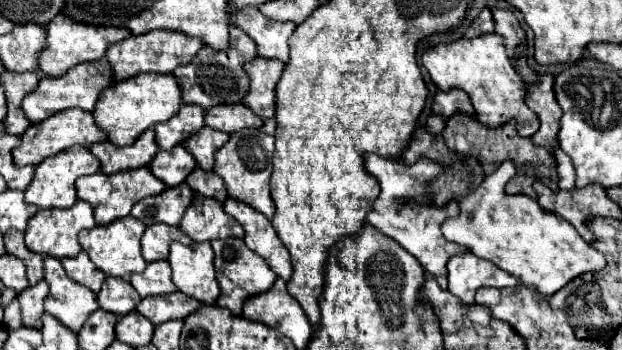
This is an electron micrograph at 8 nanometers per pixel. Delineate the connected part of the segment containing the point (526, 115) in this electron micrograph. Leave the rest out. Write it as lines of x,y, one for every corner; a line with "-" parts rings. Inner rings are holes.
482,35
476,39
458,39
454,43
440,43
422,55
422,65
428,69
432,81
440,91
460,89
468,93
470,103
478,113
478,121
486,127
502,127
508,121
516,121
516,131
520,137
532,137
538,127
538,115
526,105
526,85
522,77
512,69
506,55
502,37

